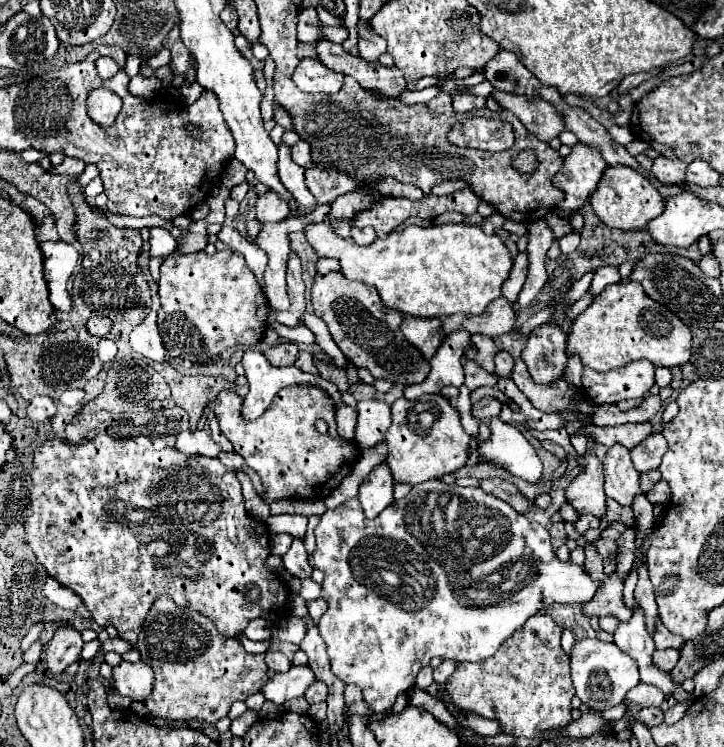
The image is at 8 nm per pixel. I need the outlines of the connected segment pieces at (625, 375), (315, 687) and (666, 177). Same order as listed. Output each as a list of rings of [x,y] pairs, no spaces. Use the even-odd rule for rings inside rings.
[[[634,360],[610,372],[596,372],[584,368],[582,394],[596,404],[616,404],[620,400],[644,398],[654,384],[654,364],[648,360]]]
[[[316,680],[309,688],[308,692],[304,694],[304,698],[314,704],[314,702],[324,702],[328,696],[328,686],[321,681]]]
[[[658,156],[658,158],[654,160],[652,174],[654,174],[660,182],[664,182],[664,184],[680,184],[680,182],[684,182],[686,164],[680,162],[678,158]]]

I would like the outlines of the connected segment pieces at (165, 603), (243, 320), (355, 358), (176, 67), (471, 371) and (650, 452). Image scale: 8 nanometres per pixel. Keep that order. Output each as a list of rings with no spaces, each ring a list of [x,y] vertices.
[[[166,596],[156,598],[152,604],[136,648],[154,670],[154,686],[146,706],[160,718],[198,718],[214,724],[228,714],[236,700],[246,700],[268,682],[264,654],[248,654],[236,638],[218,634],[210,618],[184,608],[176,610],[172,598]]]
[[[204,250],[194,254],[176,254],[164,258],[160,266],[160,280],[158,280],[158,296],[160,296],[160,312],[158,312],[158,328],[162,342],[170,356],[178,356],[190,362],[204,362],[208,356],[216,356],[222,350],[234,348],[234,344],[254,344],[262,338],[268,326],[268,300],[262,294],[252,270],[248,268],[242,254],[232,250],[216,252],[208,256]]]
[[[340,272],[324,276],[316,274],[312,288],[312,306],[314,314],[328,324],[328,330],[338,348],[356,368],[366,368],[374,378],[384,378],[394,384],[418,384],[428,376],[428,362],[400,334],[402,314],[386,308],[372,286],[352,282]]]
[[[174,26],[170,32],[168,32],[168,38],[164,40],[164,48],[170,50],[170,70],[172,70],[172,76],[178,76],[182,74],[184,76],[184,82],[196,82],[196,66],[192,64],[192,56],[190,52],[186,50],[186,46],[182,44],[180,40],[180,34],[178,34],[178,26]]]
[[[462,358],[462,366],[464,366],[464,376],[466,376],[466,386],[470,390],[476,390],[480,386],[494,386],[496,384],[496,376],[488,374],[480,364],[476,364],[474,360]]]
[[[656,432],[646,440],[642,440],[638,446],[634,446],[630,450],[630,456],[638,472],[648,472],[660,466],[660,460],[666,454],[666,450],[668,450],[668,442],[664,442],[664,436]]]

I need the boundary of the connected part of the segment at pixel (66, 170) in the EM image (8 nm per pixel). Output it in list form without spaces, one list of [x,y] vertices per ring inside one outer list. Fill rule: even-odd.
[[[68,156],[68,158],[64,158],[64,162],[60,164],[60,166],[56,166],[56,168],[52,168],[50,172],[52,174],[68,174],[68,176],[80,176],[82,172],[84,172],[84,162],[80,160],[80,158],[72,158],[72,156]]]

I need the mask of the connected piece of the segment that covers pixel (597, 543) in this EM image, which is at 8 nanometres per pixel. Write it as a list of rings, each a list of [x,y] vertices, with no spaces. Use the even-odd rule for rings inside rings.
[[[599,537],[597,540],[593,541],[593,545],[604,558],[616,556],[618,547],[616,542],[614,540],[612,541],[612,539]]]

